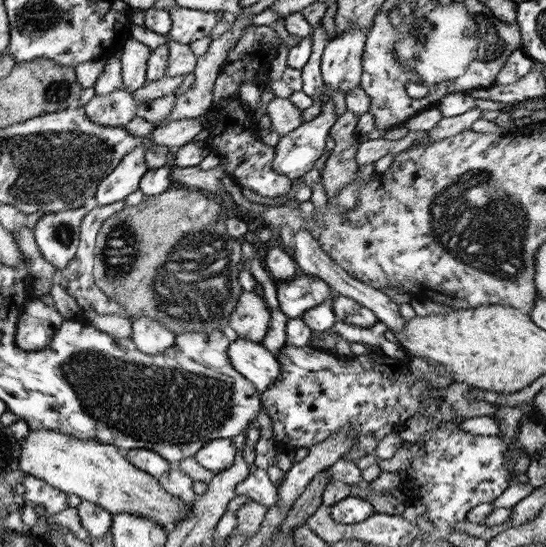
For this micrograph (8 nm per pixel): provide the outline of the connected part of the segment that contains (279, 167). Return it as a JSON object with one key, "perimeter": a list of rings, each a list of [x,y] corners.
{"perimeter":[[[330,101],[330,103],[324,103],[323,112],[314,120],[303,122],[297,129],[281,136],[278,143],[274,146],[275,153],[271,169],[277,175],[281,175],[292,182],[311,171],[319,157],[325,153],[325,147],[327,147],[325,141],[327,141],[327,135],[330,135],[330,129],[335,125],[336,119],[335,106],[333,101]]]}

